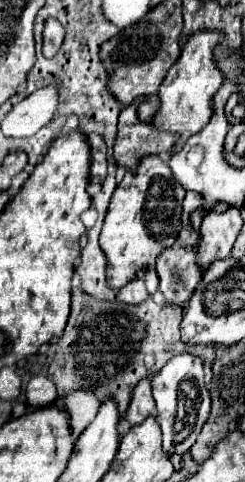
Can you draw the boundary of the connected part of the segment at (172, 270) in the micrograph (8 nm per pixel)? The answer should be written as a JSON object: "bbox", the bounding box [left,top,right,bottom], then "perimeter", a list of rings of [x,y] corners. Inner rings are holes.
{"bbox":[156,227,202,307],"perimeter":[[[184,227],[170,251],[158,257],[156,273],[160,277],[160,291],[166,303],[174,307],[186,307],[202,273],[196,265],[198,233],[192,227]]]}

